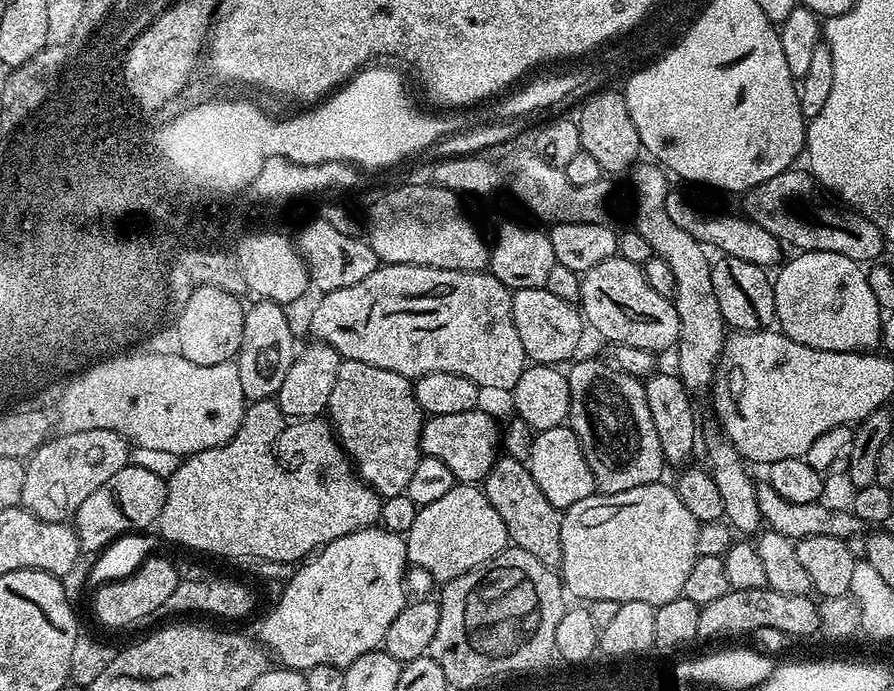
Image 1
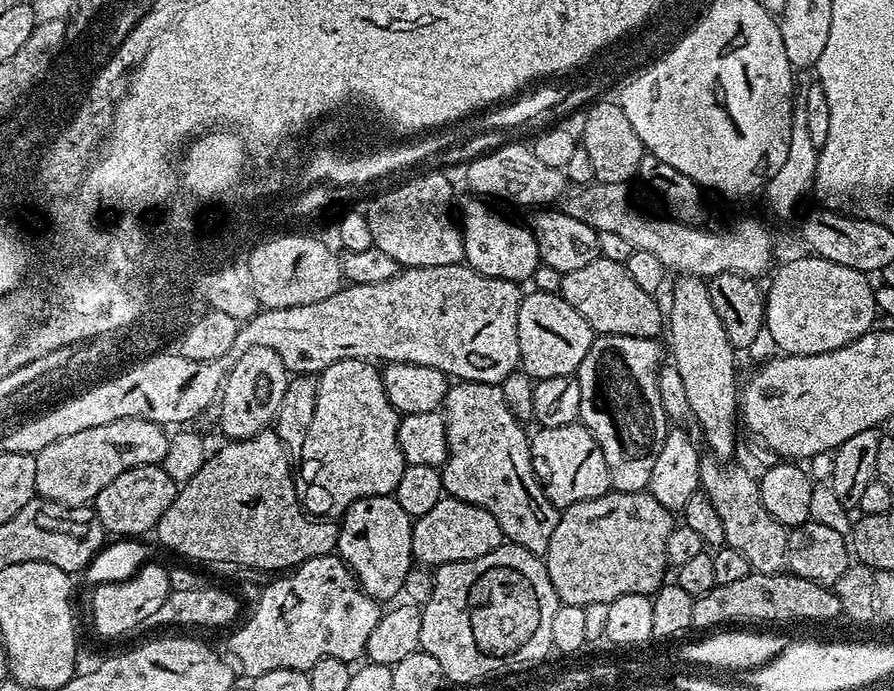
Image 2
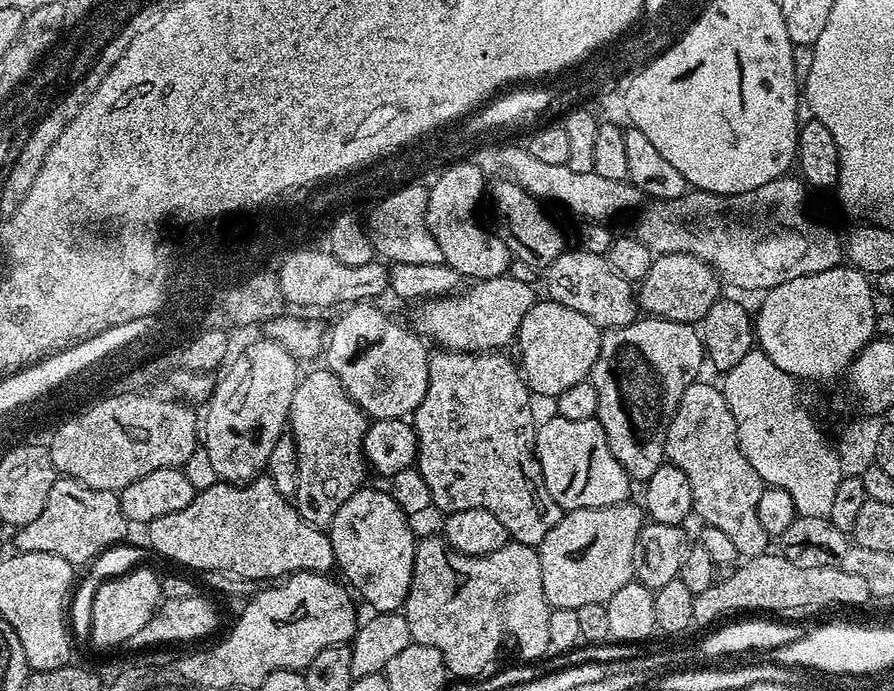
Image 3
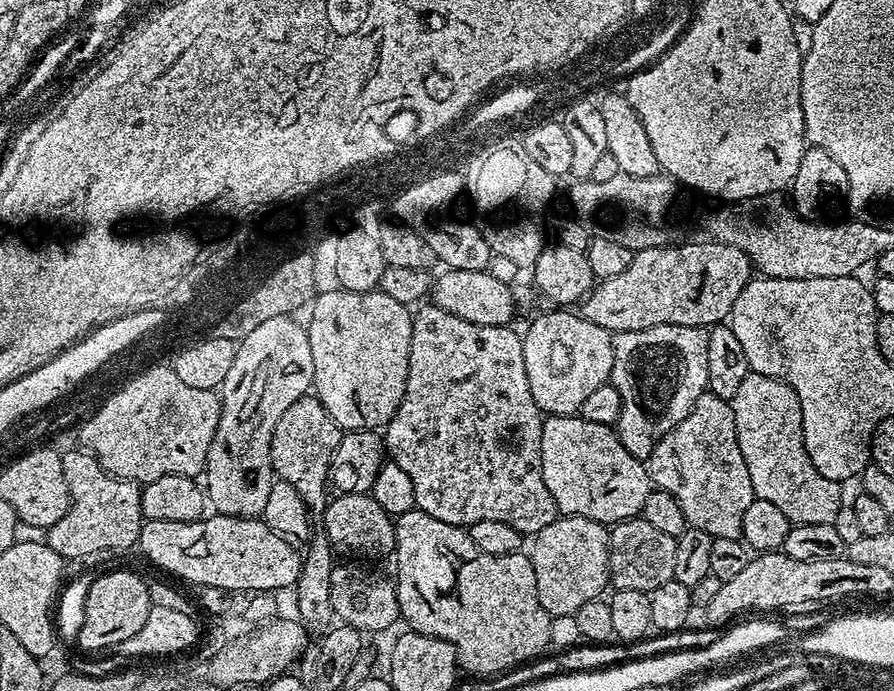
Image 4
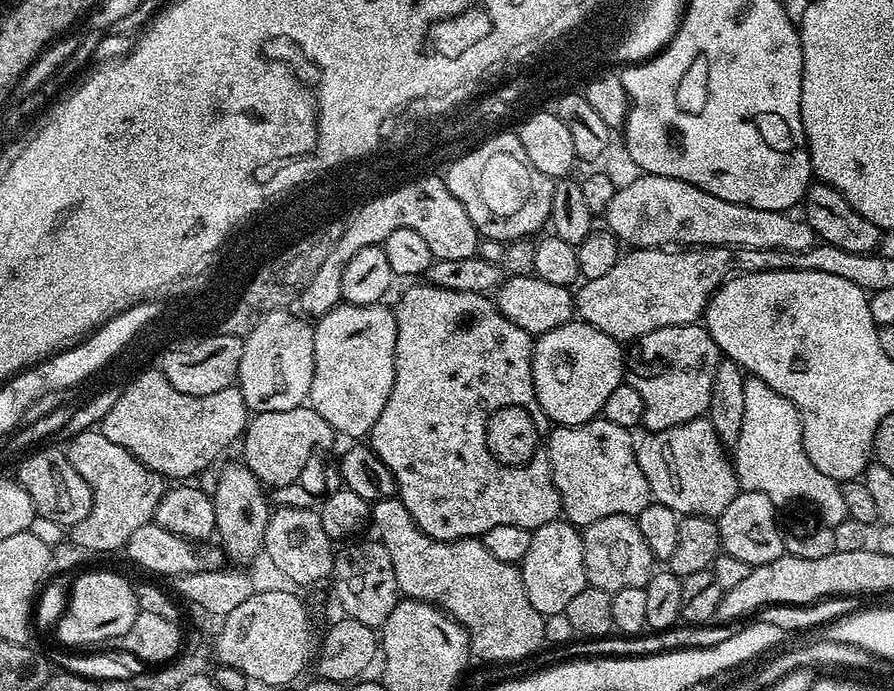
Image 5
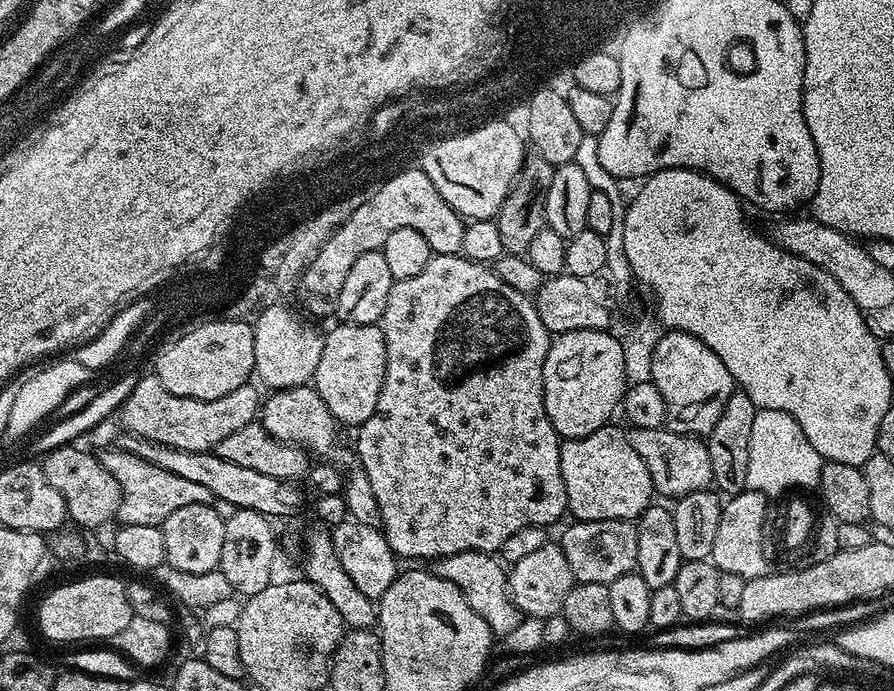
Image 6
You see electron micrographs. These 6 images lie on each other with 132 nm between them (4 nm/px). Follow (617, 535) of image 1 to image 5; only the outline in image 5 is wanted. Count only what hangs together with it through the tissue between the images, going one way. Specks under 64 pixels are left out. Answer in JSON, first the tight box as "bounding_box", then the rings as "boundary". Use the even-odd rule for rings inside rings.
{"bounding_box":[518,518,589,617],"boundary":[[[564,518],[554,522],[546,522],[546,526],[538,526],[532,529],[528,553],[518,567],[522,574],[522,582],[526,586],[526,598],[530,598],[530,606],[534,606],[534,610],[538,610],[543,617],[564,612],[566,606],[570,606],[570,601],[583,588],[589,587],[586,574],[586,561],[583,558],[581,529],[575,524],[569,524],[567,519]]]}

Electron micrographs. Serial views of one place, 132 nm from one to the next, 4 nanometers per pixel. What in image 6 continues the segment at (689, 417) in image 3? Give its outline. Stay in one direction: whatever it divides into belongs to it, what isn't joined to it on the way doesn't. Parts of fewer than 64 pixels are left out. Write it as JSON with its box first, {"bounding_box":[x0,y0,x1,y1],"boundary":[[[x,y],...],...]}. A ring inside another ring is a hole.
{"bounding_box":[628,427,712,498],"boundary":[[[667,427],[650,430],[632,428],[628,432],[628,441],[630,446],[634,446],[634,450],[638,450],[638,458],[646,462],[646,470],[650,470],[652,487],[659,495],[661,492],[664,496],[679,498],[686,494],[705,491],[712,484],[708,445],[701,437],[670,432]]]}

